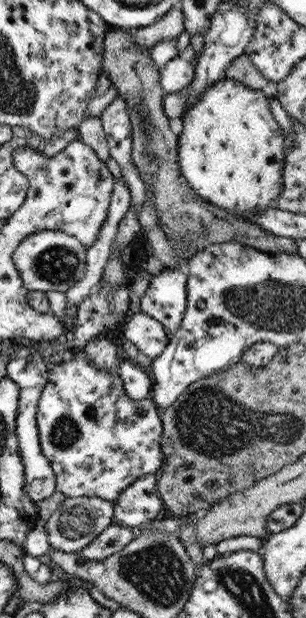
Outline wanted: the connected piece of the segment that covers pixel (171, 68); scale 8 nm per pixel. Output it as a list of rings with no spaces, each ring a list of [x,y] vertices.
[[[185,55],[176,56],[159,69],[158,73],[164,95],[177,93],[192,81],[194,62]]]

